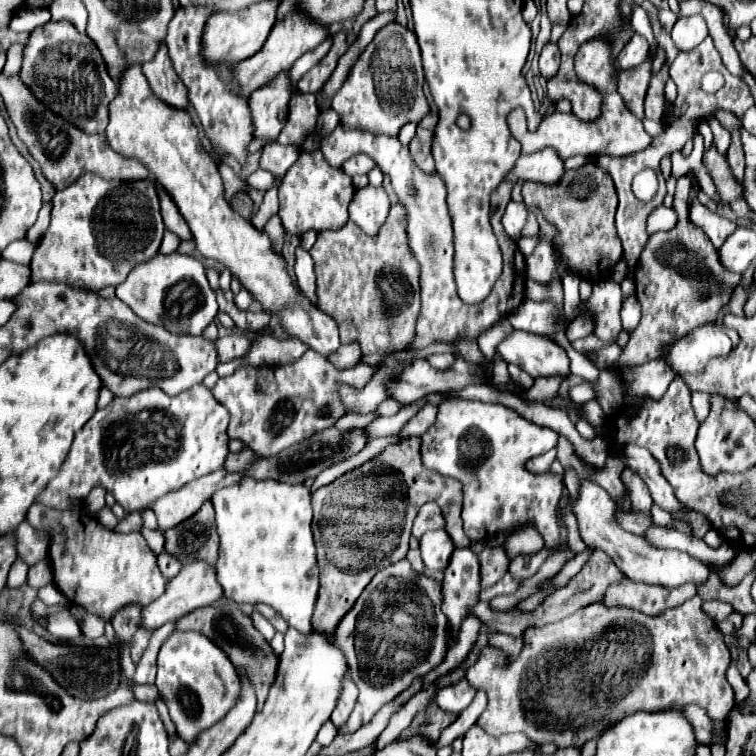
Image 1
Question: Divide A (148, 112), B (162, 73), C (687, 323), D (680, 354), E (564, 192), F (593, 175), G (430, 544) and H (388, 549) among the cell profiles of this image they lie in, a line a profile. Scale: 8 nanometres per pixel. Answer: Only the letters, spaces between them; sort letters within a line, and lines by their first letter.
A
B
C
D
E F
G
H

